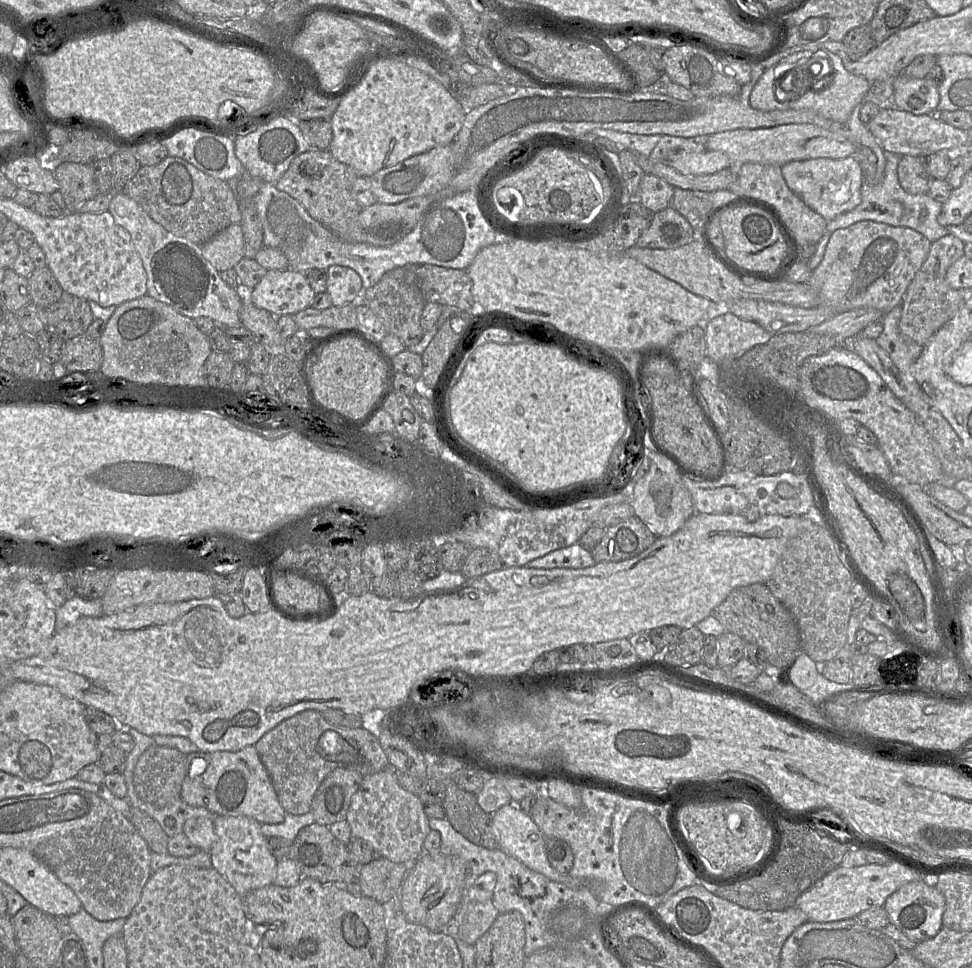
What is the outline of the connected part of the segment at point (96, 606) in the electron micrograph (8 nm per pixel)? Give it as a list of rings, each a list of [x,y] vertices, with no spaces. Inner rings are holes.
[[[80,596],[67,599],[56,608],[56,631],[75,624],[83,617],[100,617],[103,615],[101,598],[87,600]]]

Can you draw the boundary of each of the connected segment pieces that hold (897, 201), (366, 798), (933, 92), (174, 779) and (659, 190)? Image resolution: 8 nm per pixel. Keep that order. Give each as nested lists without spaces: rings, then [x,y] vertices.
[[[884,150],[886,159],[885,176],[881,183],[869,184],[865,179],[861,187],[861,203],[854,209],[841,213],[829,221],[826,226],[827,234],[835,230],[846,228],[862,220],[882,222],[891,226],[909,227],[924,235],[931,243],[939,238],[950,234],[950,231],[938,222],[938,216],[942,211],[943,204],[928,194],[909,194],[900,185],[897,167],[903,155]]]
[[[386,768],[364,776],[353,795],[346,820],[352,837],[359,837],[371,844],[378,855],[395,863],[411,864],[423,853],[423,842],[431,831],[425,805],[417,795],[402,788],[396,777],[396,769]]]
[[[898,75],[894,81],[894,103],[914,115],[935,115],[940,101],[938,86],[927,78]]]
[[[154,744],[139,758],[133,776],[138,797],[157,808],[181,798],[187,755],[175,748]]]
[[[644,174],[638,191],[638,201],[652,213],[659,212],[671,204],[674,187],[653,174]]]

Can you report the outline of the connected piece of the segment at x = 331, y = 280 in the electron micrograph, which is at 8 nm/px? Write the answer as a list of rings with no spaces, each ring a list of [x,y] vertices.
[[[332,265],[327,270],[326,292],[333,306],[342,306],[360,300],[363,284],[356,271],[349,267]]]

